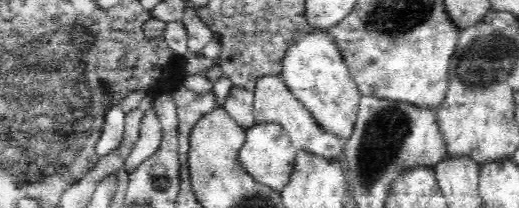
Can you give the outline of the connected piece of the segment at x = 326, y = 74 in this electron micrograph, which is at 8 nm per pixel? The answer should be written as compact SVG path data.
M318 27L309 30L307 37L301 37L287 51L280 75L289 91L305 106L322 130L344 140L351 137L362 95L329 34Z

